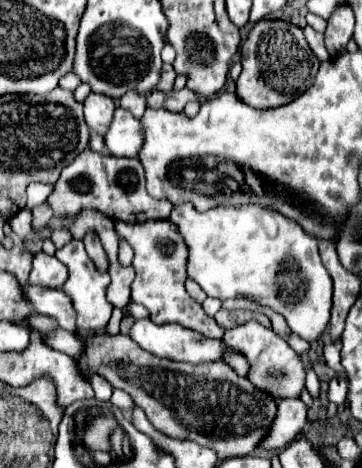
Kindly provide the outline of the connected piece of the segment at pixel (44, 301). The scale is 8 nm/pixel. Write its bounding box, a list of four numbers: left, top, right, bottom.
[24,286,76,330]

